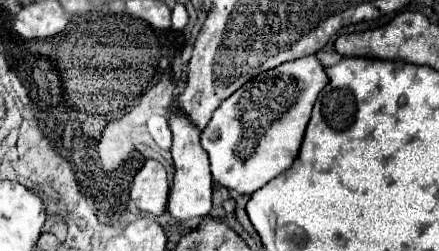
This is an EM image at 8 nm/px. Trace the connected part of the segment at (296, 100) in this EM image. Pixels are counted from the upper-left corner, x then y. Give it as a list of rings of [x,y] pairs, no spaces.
[[[308,55],[270,69],[232,93],[214,111],[210,123],[202,131],[202,147],[210,155],[212,177],[228,189],[252,195],[290,169],[298,157],[310,111],[328,83],[330,77],[320,59]]]

